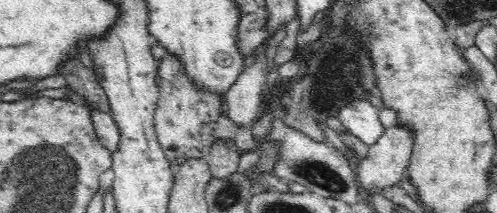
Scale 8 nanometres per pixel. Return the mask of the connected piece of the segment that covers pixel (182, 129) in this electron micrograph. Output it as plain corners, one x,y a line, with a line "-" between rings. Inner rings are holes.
167,55
164,59
160,60
160,73
158,73
158,89
160,89
160,101
156,105
156,132
158,132
158,142
160,146
166,150
166,155
171,160
174,167
184,165
186,161
192,159
205,160
207,155
202,155
204,151
196,151
196,135
198,135
198,129
202,131
202,127
198,127
198,119
192,119
194,115
194,109
201,106
204,101
206,101
206,93
202,91
202,88
194,82
194,78
188,74
188,69
186,65
174,57
174,55

